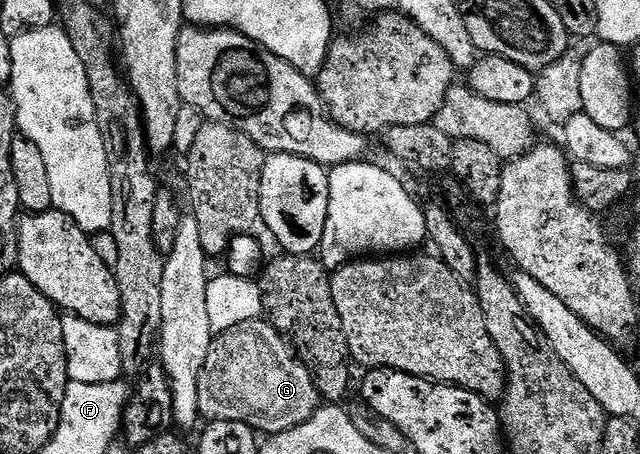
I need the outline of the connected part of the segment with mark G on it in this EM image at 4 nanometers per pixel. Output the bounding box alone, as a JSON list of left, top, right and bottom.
[197,319,321,435]

